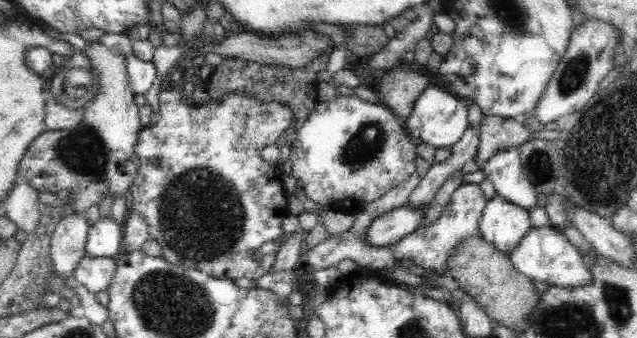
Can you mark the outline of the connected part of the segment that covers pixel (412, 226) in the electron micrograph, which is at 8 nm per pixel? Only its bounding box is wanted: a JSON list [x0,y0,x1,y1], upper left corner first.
[364,204,430,246]

